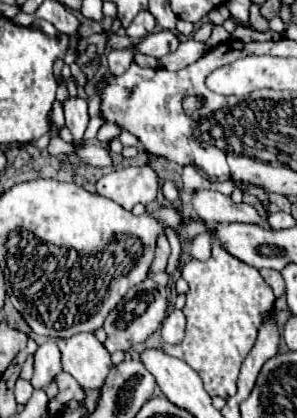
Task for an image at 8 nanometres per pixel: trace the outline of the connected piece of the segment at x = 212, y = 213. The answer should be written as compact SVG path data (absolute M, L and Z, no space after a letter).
M195 190L191 208L199 218L203 218L209 224L249 222L249 224L259 224L263 228L269 228L267 218L257 214L253 206L243 202L235 204L229 196L215 190Z

